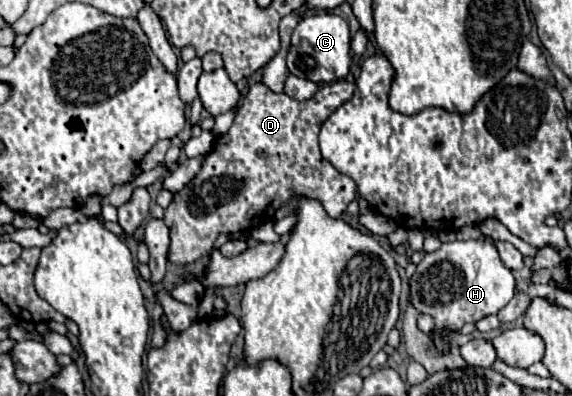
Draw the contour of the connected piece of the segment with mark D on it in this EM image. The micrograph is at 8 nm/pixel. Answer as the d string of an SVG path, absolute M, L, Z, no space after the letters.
M336 81L322 85L320 91L308 101L294 101L286 93L274 93L262 83L250 83L248 93L242 97L238 115L226 135L214 139L212 151L204 157L200 173L174 195L172 203L166 207L164 223L170 229L170 253L168 261L174 265L188 265L214 251L214 241L220 233L252 231L258 225L274 217L274 203L278 195L278 205L290 201L292 197L316 199L322 203L326 213L334 219L342 217L348 203L356 199L356 185L350 177L338 173L320 153L318 133L322 123L354 95L356 85L348 81Z

